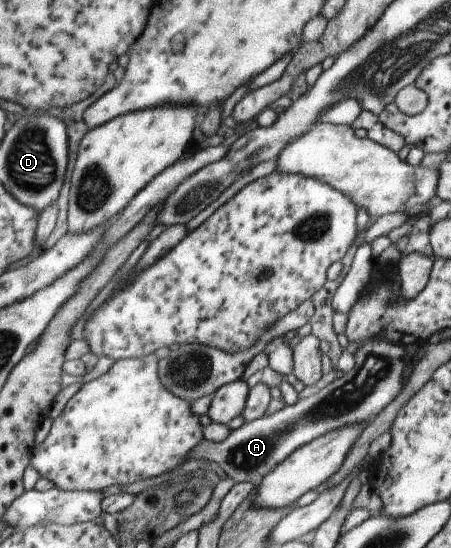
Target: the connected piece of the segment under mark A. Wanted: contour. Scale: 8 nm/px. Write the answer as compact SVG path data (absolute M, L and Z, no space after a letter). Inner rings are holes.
M380 339L366 341L356 350L354 356L354 367L341 378L336 377L315 394L298 399L296 404L284 405L273 414L246 421L222 442L213 443L204 439L192 450L187 460L203 458L216 462L235 483L251 482L257 487L271 470L300 448L302 442L314 440L346 425L368 424L399 395L403 387L404 365L410 357L406 356L403 346Z

